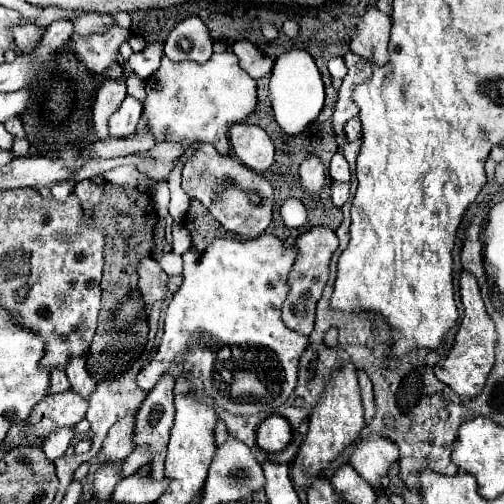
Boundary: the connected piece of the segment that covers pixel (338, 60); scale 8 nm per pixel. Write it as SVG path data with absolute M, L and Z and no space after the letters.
M335 56L329 60L329 72L333 78L343 78L347 74L347 68L345 68L345 62L341 56Z

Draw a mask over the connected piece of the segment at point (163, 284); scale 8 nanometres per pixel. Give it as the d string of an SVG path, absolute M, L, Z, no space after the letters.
M143 258L137 266L137 272L139 272L139 288L145 304L153 306L155 302L161 302L167 292L169 276L161 270L161 266L153 258Z

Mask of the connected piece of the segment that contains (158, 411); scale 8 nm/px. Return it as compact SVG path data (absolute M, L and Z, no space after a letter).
M163 374L155 388L147 394L141 408L137 410L135 426L135 446L145 446L151 450L151 456L167 448L169 430L173 426L173 386L175 380L169 374Z

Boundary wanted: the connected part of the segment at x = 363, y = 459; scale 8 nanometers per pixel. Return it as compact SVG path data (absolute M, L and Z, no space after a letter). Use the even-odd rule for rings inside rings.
M371 434L369 438L355 444L349 462L373 488L381 488L381 476L387 474L389 466L397 458L399 450L395 442L387 440L385 436Z

